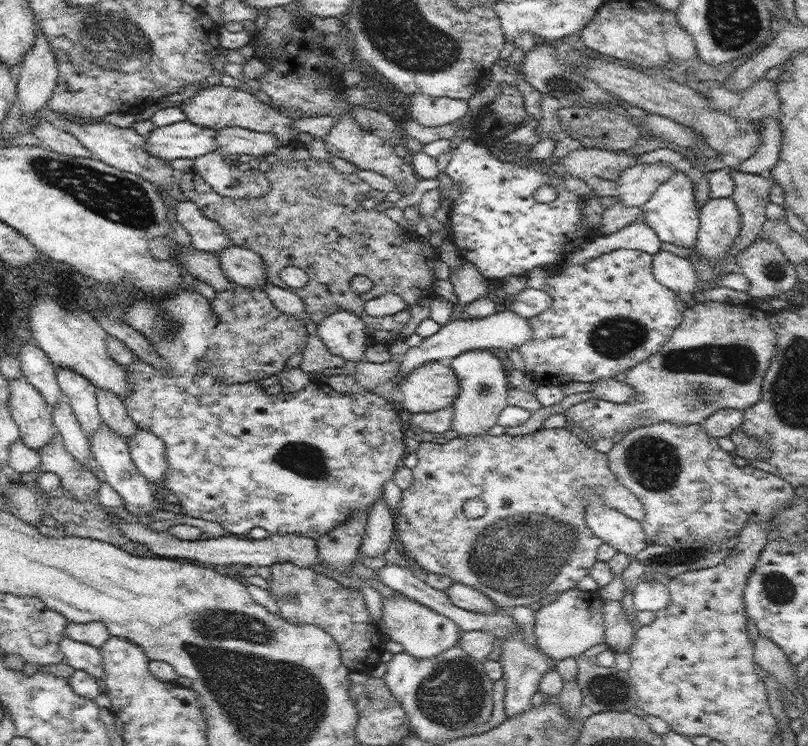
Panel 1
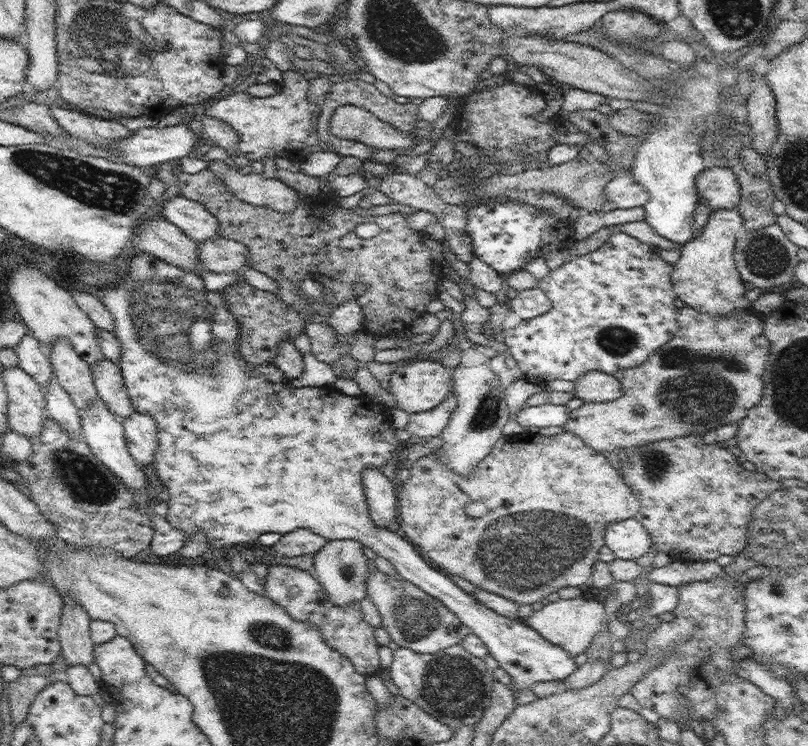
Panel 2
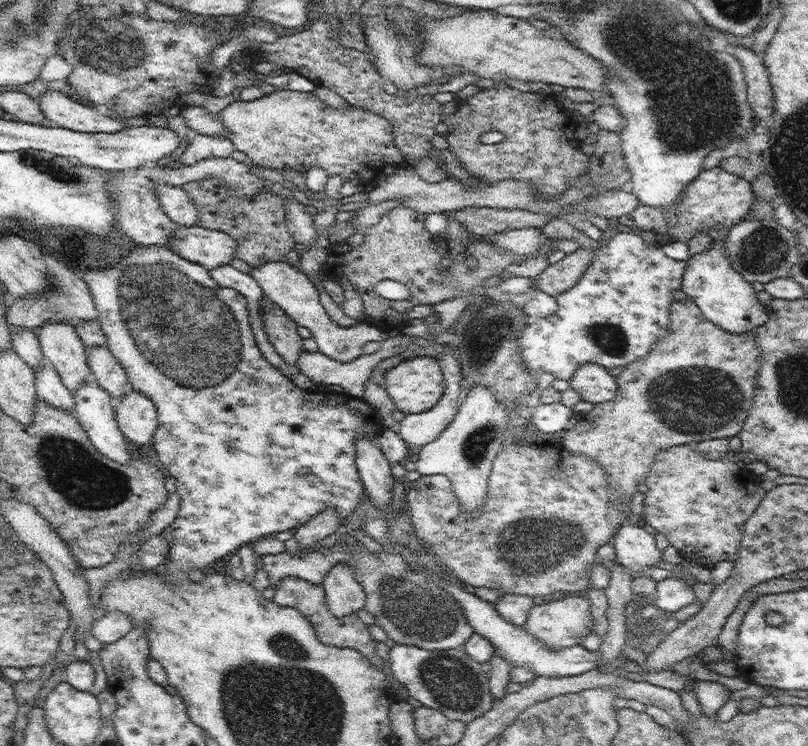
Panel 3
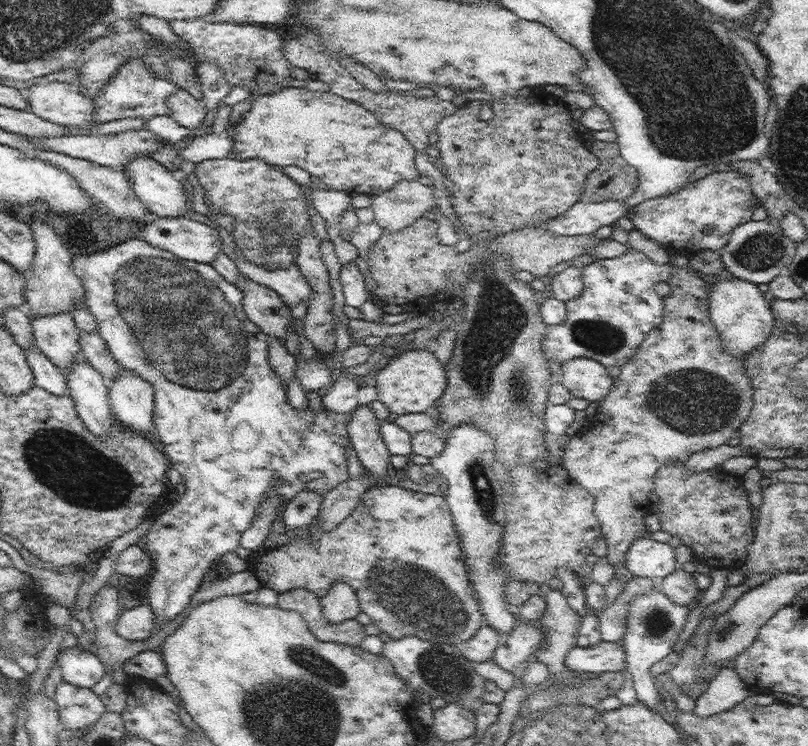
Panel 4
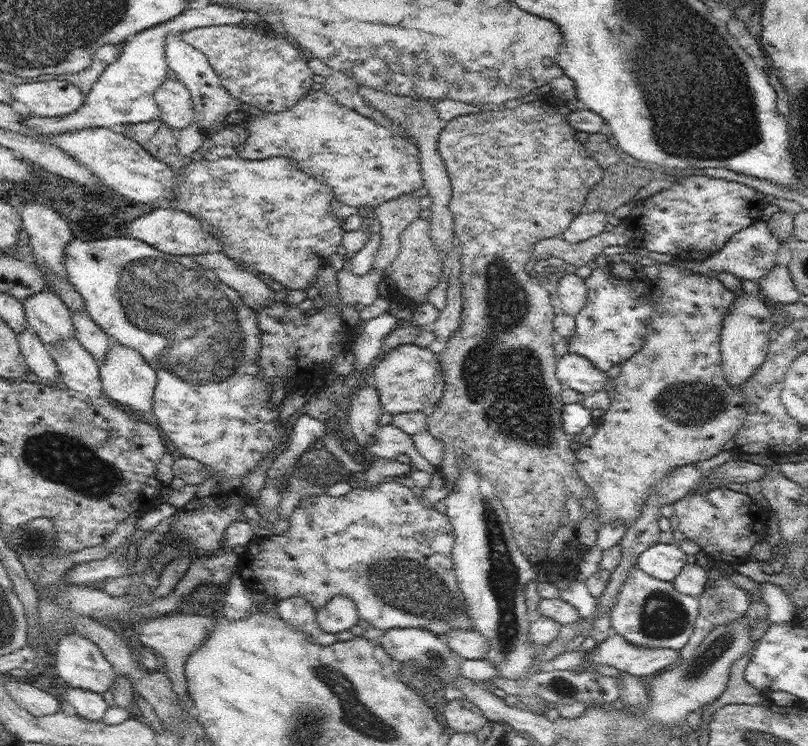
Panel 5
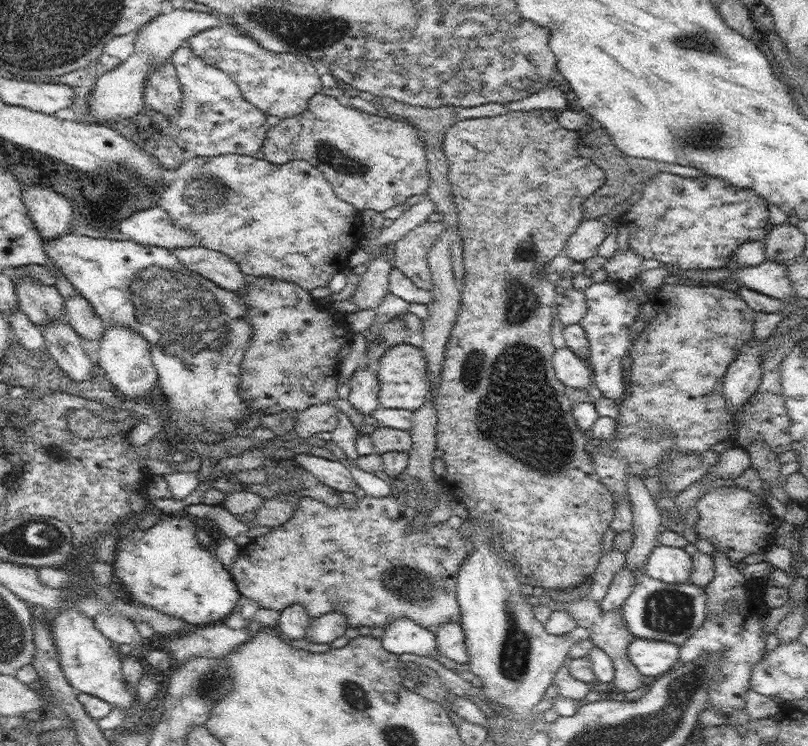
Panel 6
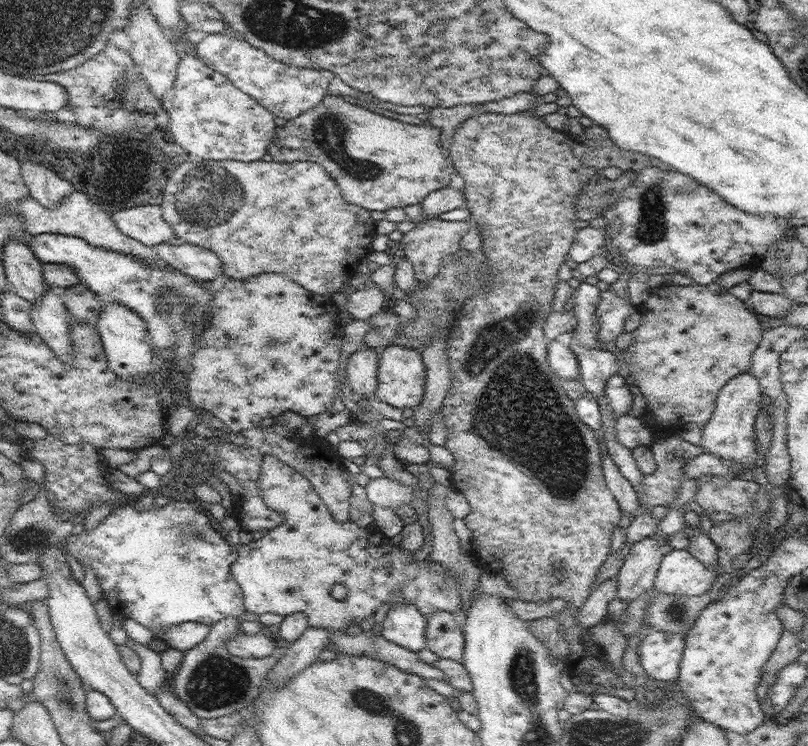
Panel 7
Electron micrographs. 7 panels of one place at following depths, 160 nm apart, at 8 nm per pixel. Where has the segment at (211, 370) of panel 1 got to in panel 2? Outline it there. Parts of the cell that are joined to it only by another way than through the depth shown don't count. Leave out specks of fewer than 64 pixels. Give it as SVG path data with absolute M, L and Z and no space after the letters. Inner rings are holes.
M242 277L236 284L231 284L221 291L225 296L231 313L239 322L239 351L245 361L257 367L264 363L274 363L279 344L286 339L294 341L304 332L306 321L280 300L276 293L250 286Z

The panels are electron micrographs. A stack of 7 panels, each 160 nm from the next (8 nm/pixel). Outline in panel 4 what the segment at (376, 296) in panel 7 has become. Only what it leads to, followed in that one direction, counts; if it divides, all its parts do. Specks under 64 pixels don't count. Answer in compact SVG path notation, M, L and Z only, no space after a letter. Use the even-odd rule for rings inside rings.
M401 180L392 189L372 195L371 199L375 222L391 232L404 230L436 206L434 187L418 180Z

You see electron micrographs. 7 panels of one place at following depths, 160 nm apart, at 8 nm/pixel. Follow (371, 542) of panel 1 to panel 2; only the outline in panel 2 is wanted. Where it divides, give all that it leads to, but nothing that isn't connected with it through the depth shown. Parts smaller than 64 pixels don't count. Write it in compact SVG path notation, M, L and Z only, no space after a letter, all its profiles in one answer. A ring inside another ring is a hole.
M368 468L363 473L363 486L370 518L376 528L395 527L398 517L398 494L394 490L394 484L381 470Z

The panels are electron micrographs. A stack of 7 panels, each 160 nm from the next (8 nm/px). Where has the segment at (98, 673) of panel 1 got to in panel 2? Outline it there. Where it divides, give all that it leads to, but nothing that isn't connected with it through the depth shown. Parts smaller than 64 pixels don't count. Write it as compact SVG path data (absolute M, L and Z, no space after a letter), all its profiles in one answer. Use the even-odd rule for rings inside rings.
M72 597L63 598L63 613L59 626L61 654L68 666L87 666L93 660L95 644L91 639L88 611Z

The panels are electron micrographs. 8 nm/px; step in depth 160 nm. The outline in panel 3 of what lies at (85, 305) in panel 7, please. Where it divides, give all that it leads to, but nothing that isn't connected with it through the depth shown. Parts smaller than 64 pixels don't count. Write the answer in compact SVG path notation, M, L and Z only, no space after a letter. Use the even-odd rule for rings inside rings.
M107 345L91 346L85 349L92 379L119 402L128 388L125 368L108 350Z

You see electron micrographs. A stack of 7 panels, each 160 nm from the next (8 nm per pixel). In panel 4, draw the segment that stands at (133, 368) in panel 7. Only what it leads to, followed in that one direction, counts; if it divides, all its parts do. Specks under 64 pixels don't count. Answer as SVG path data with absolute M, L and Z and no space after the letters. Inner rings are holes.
M121 368L119 375L108 383L109 401L118 423L144 434L155 426L155 390L145 378Z

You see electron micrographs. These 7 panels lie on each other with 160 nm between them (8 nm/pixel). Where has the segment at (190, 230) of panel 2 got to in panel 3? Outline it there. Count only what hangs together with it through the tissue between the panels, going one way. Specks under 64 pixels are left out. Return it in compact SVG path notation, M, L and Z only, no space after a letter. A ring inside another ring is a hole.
M160 183L156 185L156 192L162 210L178 226L198 225L198 209L182 187Z

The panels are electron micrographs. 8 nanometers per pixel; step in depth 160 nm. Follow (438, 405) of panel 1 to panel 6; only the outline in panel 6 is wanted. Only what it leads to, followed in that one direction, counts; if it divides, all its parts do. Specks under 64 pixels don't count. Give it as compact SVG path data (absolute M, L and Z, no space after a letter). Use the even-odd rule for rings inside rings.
M407 343L391 346L379 359L379 404L384 408L405 408L418 410L432 395L427 362L420 347Z

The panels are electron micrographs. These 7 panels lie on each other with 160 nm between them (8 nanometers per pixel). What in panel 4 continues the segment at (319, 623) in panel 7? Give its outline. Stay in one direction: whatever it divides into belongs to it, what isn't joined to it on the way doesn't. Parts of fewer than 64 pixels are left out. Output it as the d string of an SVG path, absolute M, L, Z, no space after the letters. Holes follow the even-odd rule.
M372 486L363 499L364 502L332 530L316 528L318 520L315 517L306 527L309 537L301 534L284 546L251 550L246 561L260 586L278 594L294 588L308 589L324 598L334 583L344 582L358 593L361 610L392 639L415 636L430 643L455 644L472 638L486 622L479 601L472 596L467 566L458 547L457 529L444 495L412 492L400 486Z

